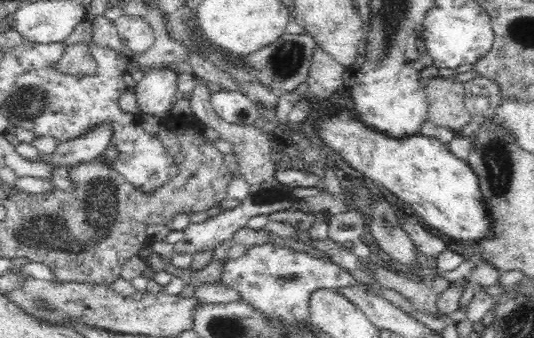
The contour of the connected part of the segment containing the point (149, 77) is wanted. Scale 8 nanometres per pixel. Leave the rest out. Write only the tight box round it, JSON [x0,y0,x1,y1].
[135,67,177,118]

